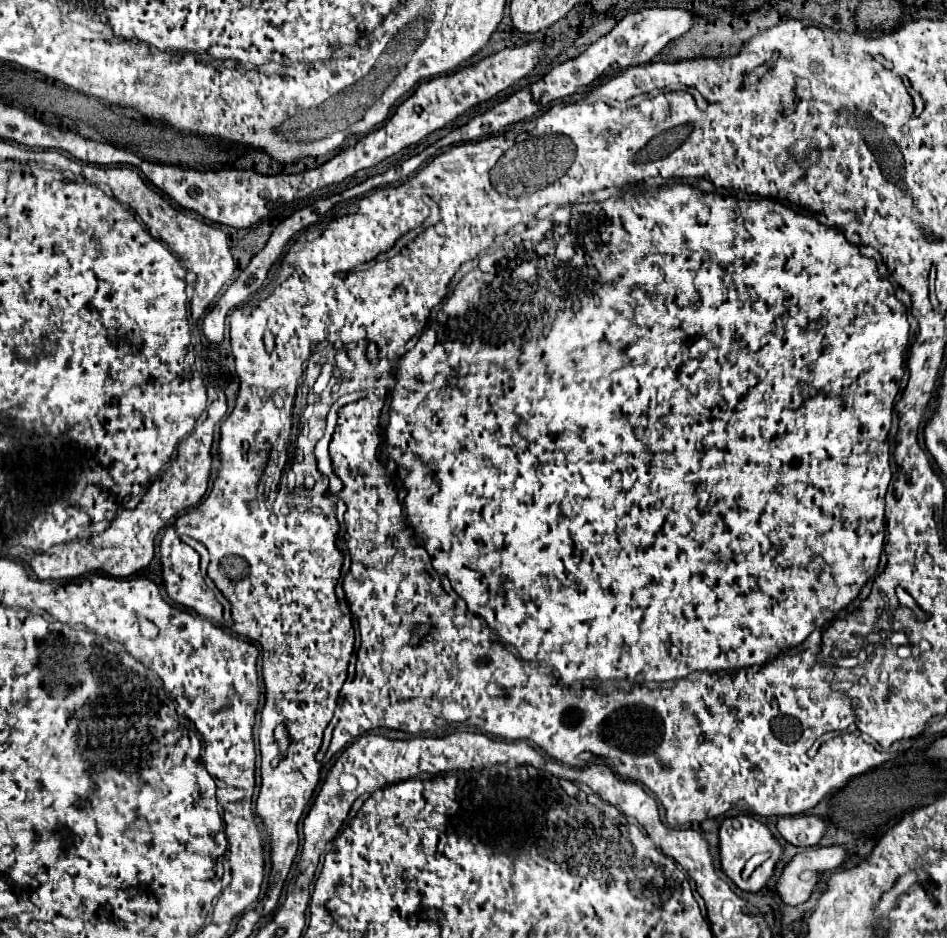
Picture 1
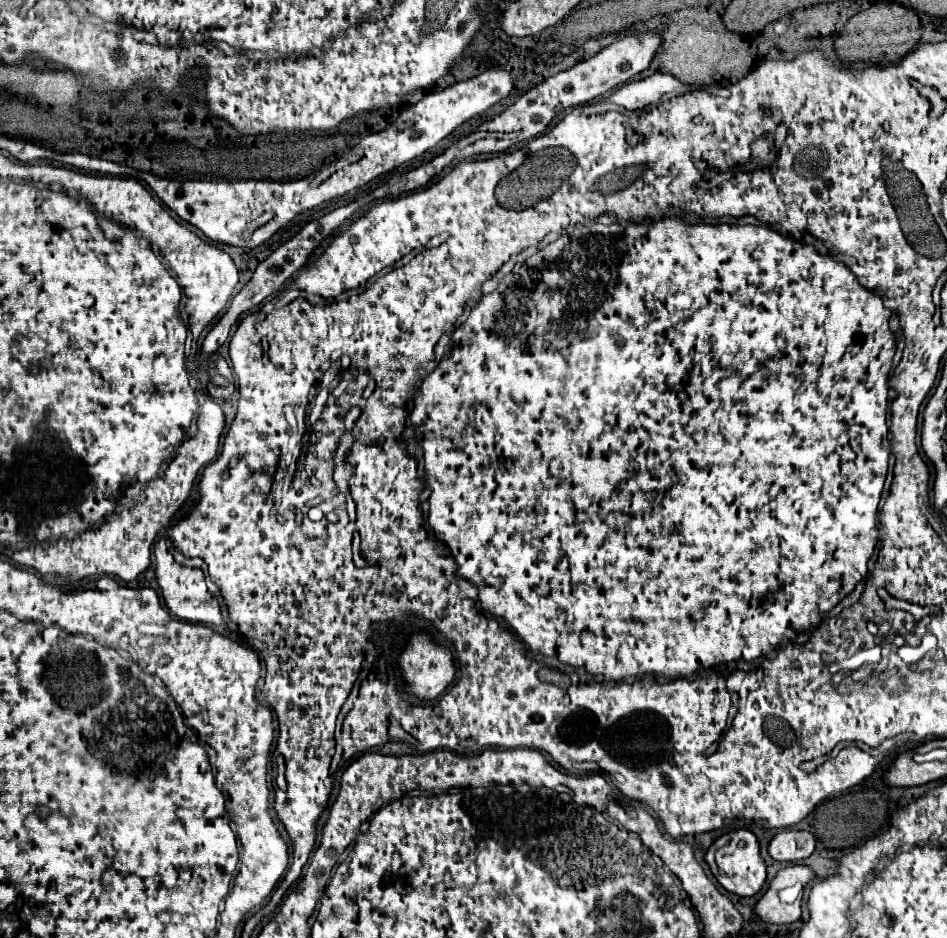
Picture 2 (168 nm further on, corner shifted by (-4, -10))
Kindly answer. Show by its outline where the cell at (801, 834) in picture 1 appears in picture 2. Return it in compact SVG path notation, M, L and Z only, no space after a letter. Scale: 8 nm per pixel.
M780 831L772 837L768 845L768 855L774 861L794 863L812 855L816 839L808 831Z

